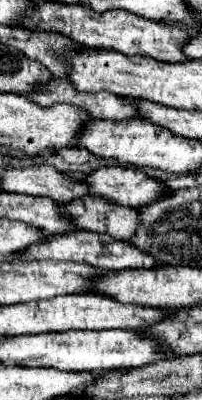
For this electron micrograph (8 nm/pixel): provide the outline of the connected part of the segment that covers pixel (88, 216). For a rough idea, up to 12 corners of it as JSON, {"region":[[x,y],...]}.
{"region":[[95,195],[63,207],[79,229],[127,241],[139,227],[139,209]]}

